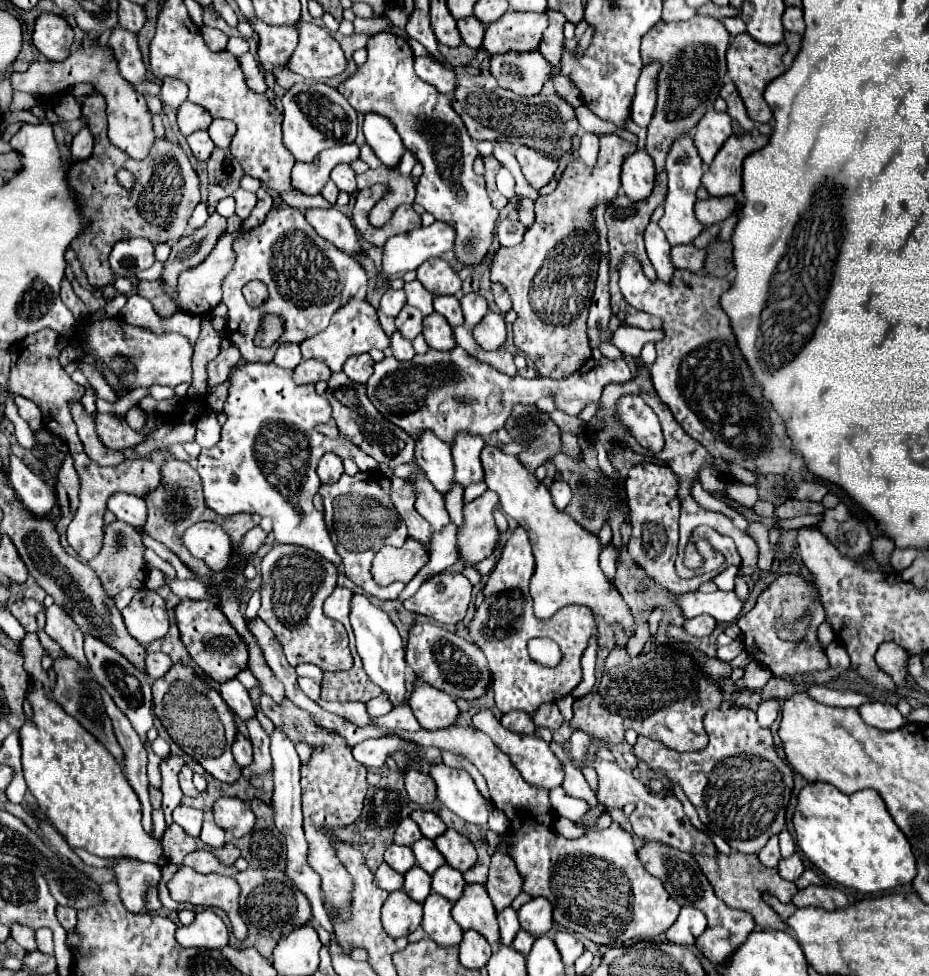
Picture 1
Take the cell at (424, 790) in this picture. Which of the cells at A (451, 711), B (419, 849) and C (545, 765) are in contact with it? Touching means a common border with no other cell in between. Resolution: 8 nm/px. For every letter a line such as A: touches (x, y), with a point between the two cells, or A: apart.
A: apart
B: apart
C: apart

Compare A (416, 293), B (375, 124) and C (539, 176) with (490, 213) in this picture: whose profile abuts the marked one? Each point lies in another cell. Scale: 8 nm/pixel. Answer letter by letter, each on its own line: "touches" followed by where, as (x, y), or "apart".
A: apart
B: touches (391, 123)
C: apart

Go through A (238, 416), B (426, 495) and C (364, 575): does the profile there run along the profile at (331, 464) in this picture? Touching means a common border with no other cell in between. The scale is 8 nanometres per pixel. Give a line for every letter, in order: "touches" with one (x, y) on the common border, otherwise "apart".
A: touches (319, 460)
B: apart
C: touches (333, 482)

